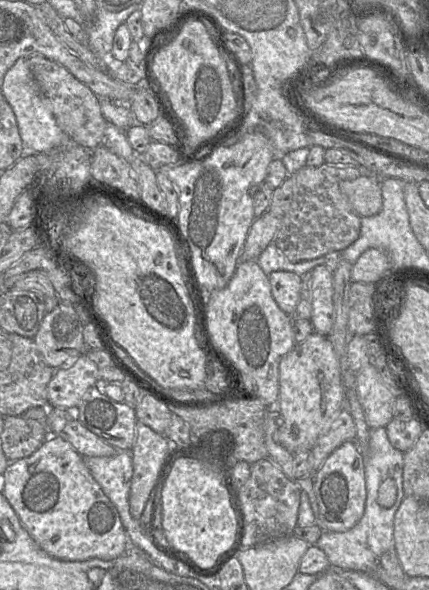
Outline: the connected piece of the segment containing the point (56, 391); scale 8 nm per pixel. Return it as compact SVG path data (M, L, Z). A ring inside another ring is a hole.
M81 355L70 367L55 369L48 384L48 407L75 410L98 380L98 367Z

